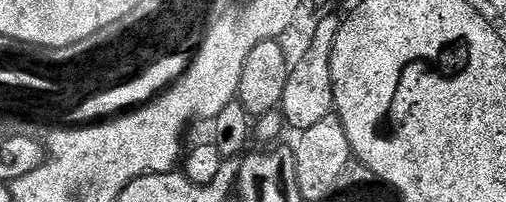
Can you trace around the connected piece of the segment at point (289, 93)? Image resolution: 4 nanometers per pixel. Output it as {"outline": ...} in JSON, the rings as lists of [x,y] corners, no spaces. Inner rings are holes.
{"outline":[[[321,16],[317,23],[315,40],[311,48],[304,55],[303,60],[292,65],[288,82],[284,87],[284,97],[281,98],[282,106],[280,112],[285,126],[296,133],[304,129],[310,129],[324,117],[333,114],[334,90],[332,89],[331,77],[331,53],[335,47],[336,35],[341,27],[339,16]]]}

